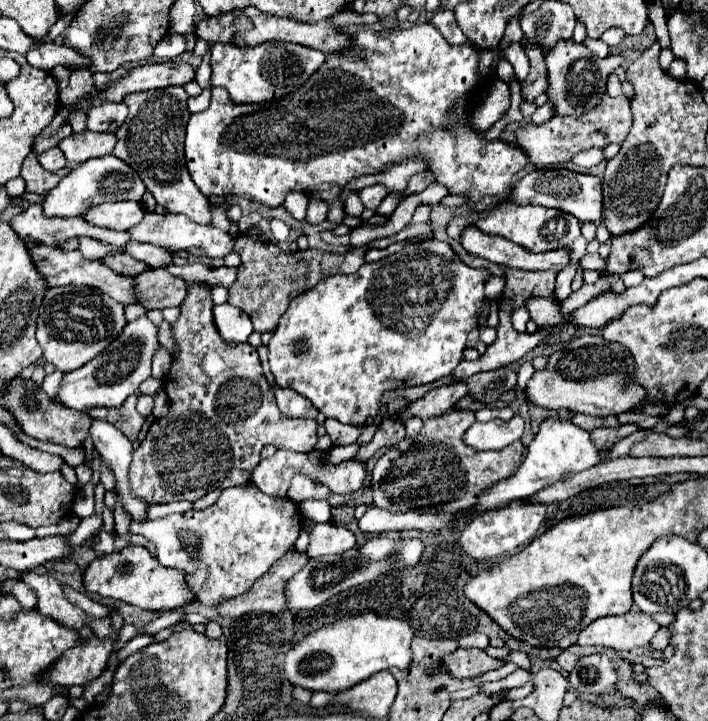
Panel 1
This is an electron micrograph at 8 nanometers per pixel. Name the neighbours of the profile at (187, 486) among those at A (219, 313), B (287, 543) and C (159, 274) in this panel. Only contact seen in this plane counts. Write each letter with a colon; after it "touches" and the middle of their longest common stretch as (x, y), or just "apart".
A: touches (218, 332)
B: touches (235, 485)
C: touches (185, 297)

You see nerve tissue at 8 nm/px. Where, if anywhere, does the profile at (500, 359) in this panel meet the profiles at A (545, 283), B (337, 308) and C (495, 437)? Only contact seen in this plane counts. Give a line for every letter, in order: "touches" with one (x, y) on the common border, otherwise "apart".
A: touches (511, 301)
B: touches (456, 366)
C: apart

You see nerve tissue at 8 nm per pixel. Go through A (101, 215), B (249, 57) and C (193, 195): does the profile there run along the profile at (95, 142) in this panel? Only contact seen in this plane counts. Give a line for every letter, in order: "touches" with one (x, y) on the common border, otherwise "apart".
A: apart
B: apart
C: touches (116, 142)

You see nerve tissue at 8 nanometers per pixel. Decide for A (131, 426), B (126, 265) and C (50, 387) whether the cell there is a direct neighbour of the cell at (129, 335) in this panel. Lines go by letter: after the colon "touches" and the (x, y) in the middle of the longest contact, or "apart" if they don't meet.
A: touches (110, 406)
B: apart
C: touches (59, 387)

